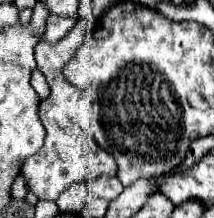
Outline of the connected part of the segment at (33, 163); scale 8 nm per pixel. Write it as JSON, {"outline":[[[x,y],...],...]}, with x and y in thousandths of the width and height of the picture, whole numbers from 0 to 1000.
{"outline":[[[379,78],[360,96],[360,115],[341,124],[341,142],[322,161],[304,161],[304,179],[285,179],[248,206],[173,197],[173,216],[164,216],[173,307],[201,326],[201,344],[220,353],[220,381],[238,399],[238,436],[210,463],[192,463],[192,482],[182,482],[182,546],[220,601],[220,628],[210,628],[210,665],[192,674],[192,693],[145,711],[107,748],[98,803],[117,812],[136,876],[154,876],[182,913],[257,922],[341,839],[425,839],[435,821],[453,821],[472,803],[547,803],[547,739],[528,729],[528,711],[509,711],[491,683],[453,674],[444,638],[416,628],[407,610],[388,610],[388,592],[332,546],[341,491],[369,472],[379,427],[360,399],[313,381],[285,335],[294,298],[322,289],[322,271],[397,197],[397,170],[407,170],[397,142],[416,133],[416,115],[425,115],[425,87]]]}

